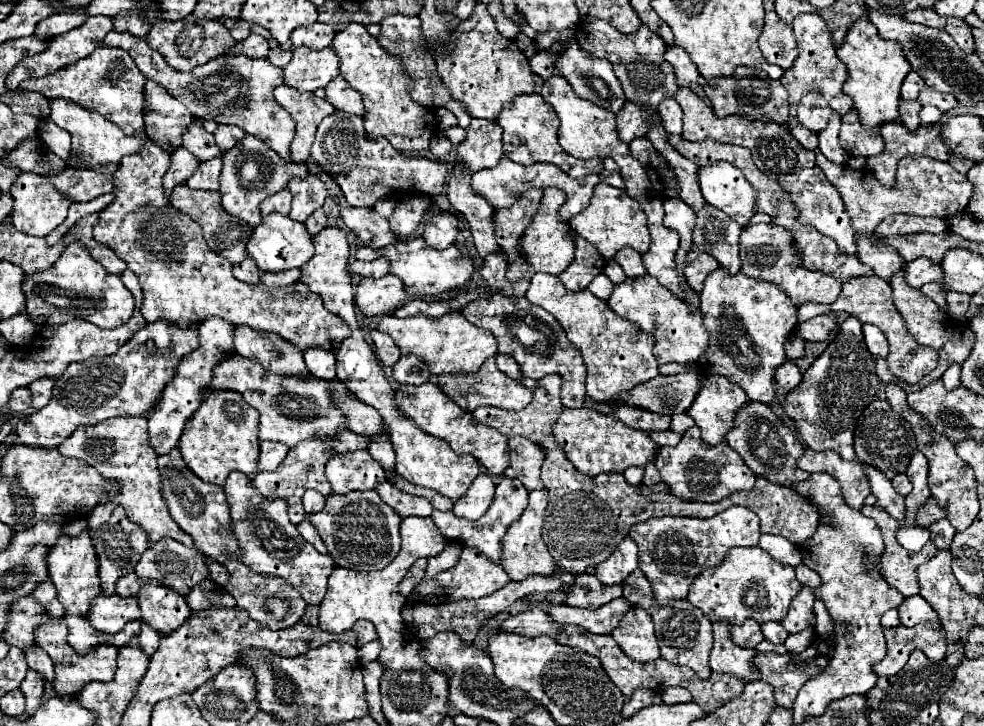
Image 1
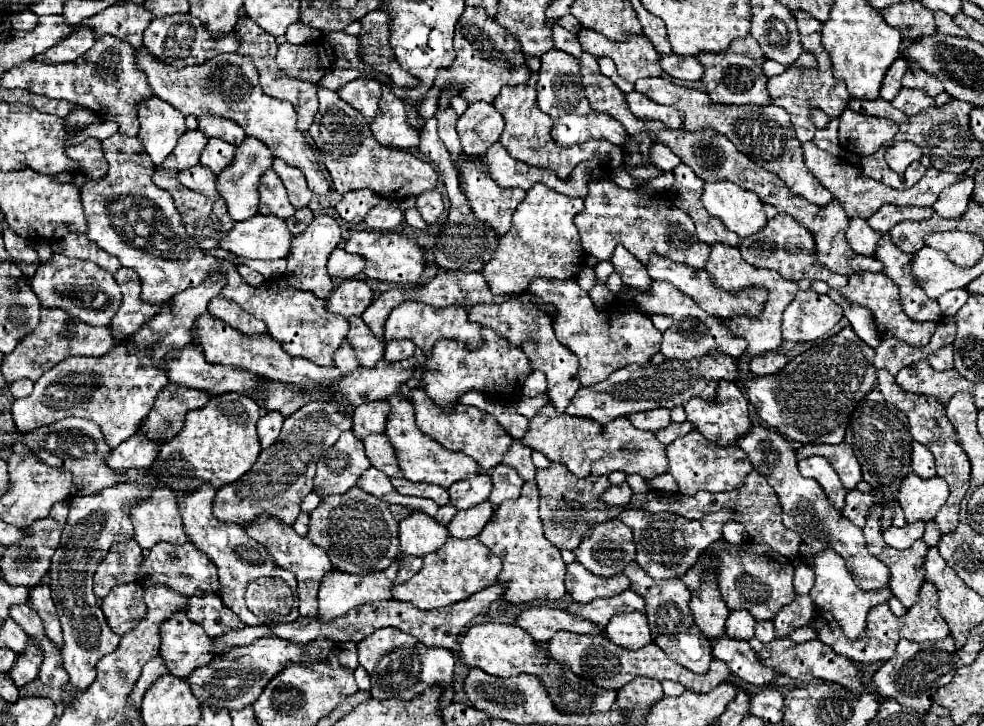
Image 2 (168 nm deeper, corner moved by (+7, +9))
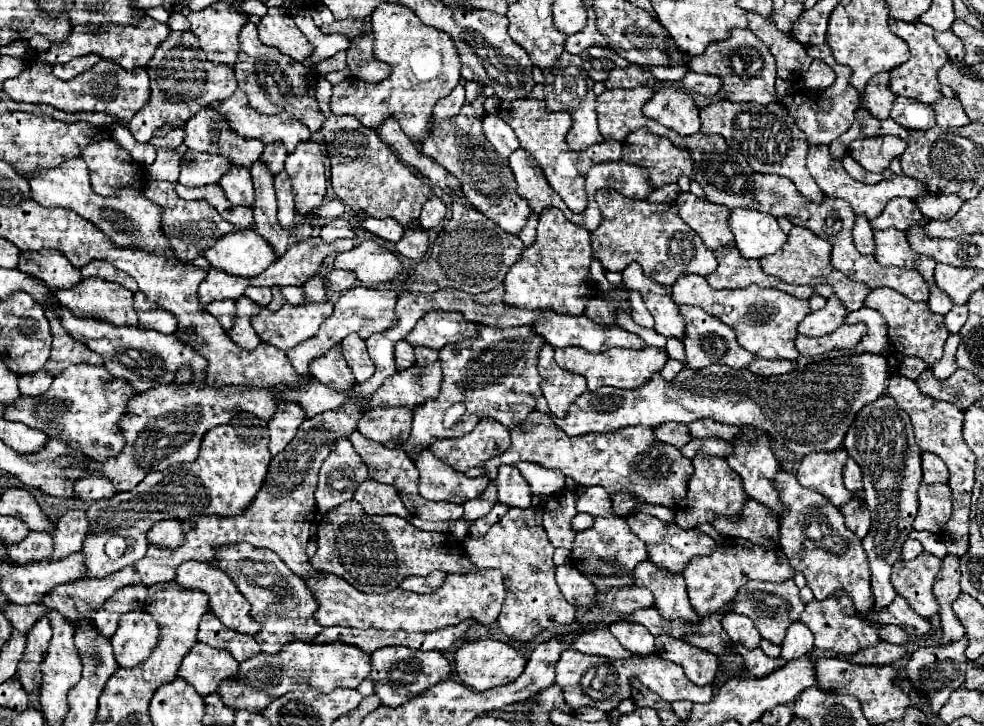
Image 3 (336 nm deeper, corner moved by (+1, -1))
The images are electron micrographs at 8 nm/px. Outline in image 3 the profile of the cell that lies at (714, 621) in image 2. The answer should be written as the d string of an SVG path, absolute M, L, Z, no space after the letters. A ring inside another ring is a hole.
M724 537L716 539L716 549L708 557L694 557L682 571L686 585L688 585L688 595L690 603L696 609L700 617L708 617L712 613L722 613L722 607L736 597L738 589L746 585L748 581L772 581L780 583L784 579L794 577L794 569L790 567L788 559L784 557L782 551L772 551L772 549L762 549L760 545L754 545L746 539L740 537Z

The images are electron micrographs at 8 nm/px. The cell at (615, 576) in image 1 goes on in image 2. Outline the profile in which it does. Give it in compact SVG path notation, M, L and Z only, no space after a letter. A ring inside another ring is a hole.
M620 519L594 527L592 537L584 539L574 553L578 563L600 577L620 573L636 557L632 531Z

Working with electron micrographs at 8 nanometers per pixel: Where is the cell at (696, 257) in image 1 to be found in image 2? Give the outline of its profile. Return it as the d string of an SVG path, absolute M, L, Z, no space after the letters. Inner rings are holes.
M600 179L588 183L588 195L584 199L584 211L574 217L578 227L582 247L588 255L594 255L598 261L610 259L616 245L624 245L630 253L638 257L644 265L648 263L650 253L658 253L676 263L686 263L694 269L704 269L710 245L700 243L694 231L692 219L664 195L642 195L638 191L628 191L618 187L612 179ZM662 199L662 203L658 203ZM658 215L666 215L658 219Z

